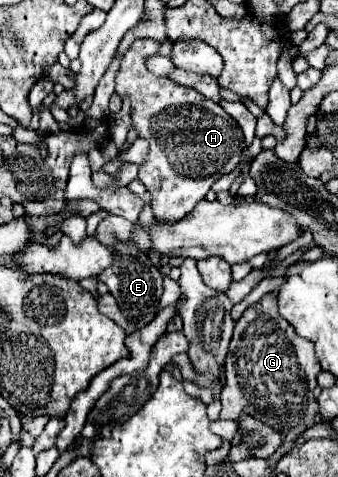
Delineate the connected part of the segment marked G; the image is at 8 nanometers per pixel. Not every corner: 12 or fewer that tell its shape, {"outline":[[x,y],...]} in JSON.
{"outline":[[265,293],[235,323],[221,419],[287,449],[319,407],[313,343]]}

